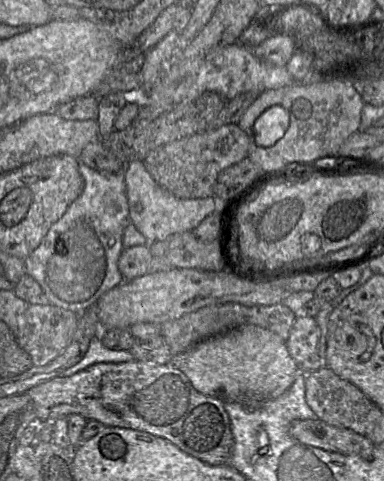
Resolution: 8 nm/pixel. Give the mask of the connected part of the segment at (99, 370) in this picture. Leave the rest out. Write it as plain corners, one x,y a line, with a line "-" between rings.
137,360
98,363
72,376
48,380
25,393
32,398
37,419
42,421
78,414
105,427
128,428
164,438
208,465
229,465
234,438
225,401
196,390
173,366

